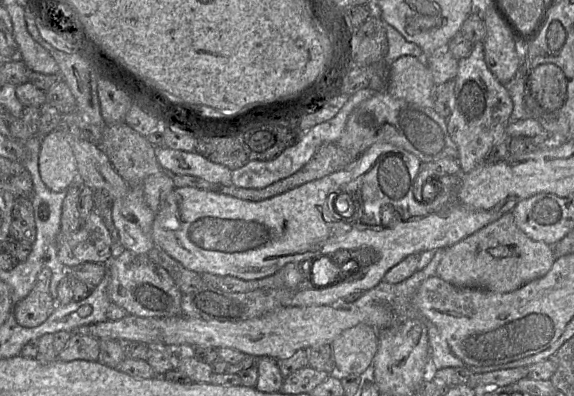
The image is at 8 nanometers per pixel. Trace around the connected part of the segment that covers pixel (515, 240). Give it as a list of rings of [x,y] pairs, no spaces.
[[[512,211],[445,249],[436,275],[456,287],[509,293],[546,275],[555,261],[552,246],[530,239],[515,223]]]

